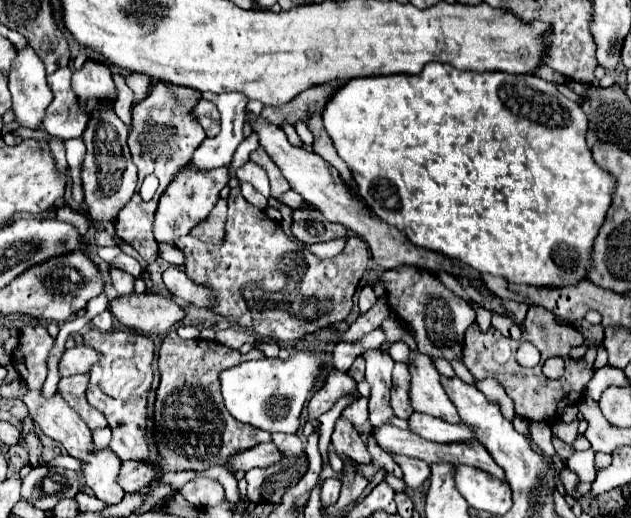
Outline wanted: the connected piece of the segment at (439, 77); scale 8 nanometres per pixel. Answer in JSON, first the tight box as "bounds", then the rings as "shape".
{"bounds":[322,63,614,287],"shape":[[[428,63],[418,75],[398,73],[398,75],[350,79],[330,95],[322,113],[324,129],[334,141],[338,155],[350,167],[354,181],[358,185],[358,195],[382,221],[398,227],[418,247],[434,249],[444,255],[456,257],[480,273],[504,277],[510,283],[524,283],[524,285],[538,285],[538,287],[568,285],[584,279],[590,263],[588,257],[590,245],[612,203],[614,179],[610,177],[610,173],[600,169],[592,159],[592,153],[584,137],[586,119],[588,117],[578,103],[566,99],[556,91],[552,83],[532,73],[512,75],[504,71],[486,71],[486,73],[458,71],[448,63]]]}

